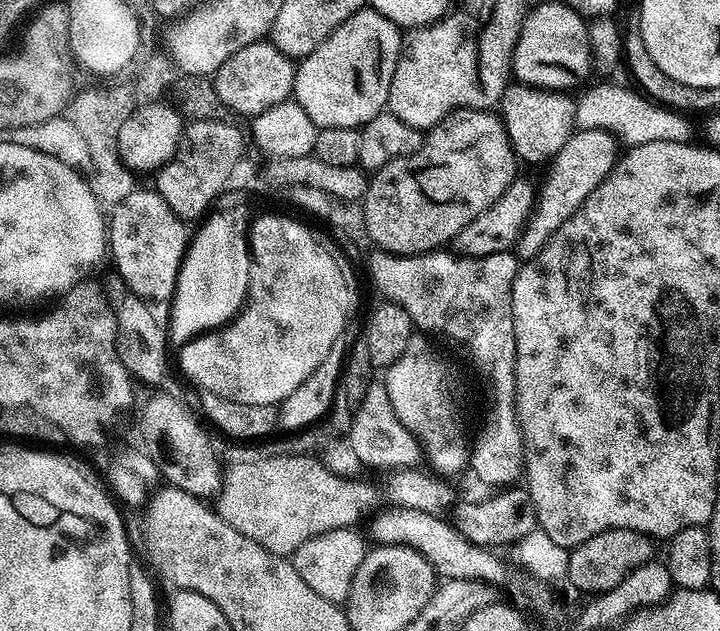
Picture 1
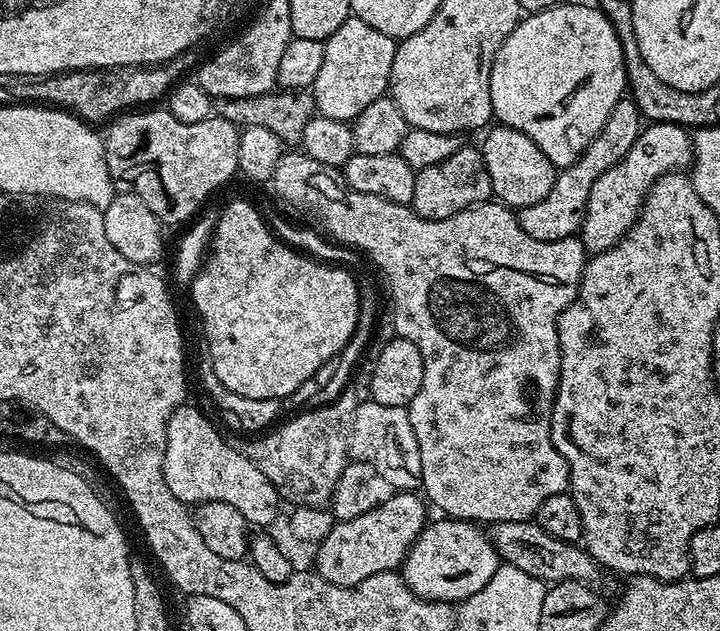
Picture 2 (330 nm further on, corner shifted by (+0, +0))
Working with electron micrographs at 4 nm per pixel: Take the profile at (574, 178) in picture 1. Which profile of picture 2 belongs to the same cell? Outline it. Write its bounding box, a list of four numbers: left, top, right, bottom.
[578,123,692,254]

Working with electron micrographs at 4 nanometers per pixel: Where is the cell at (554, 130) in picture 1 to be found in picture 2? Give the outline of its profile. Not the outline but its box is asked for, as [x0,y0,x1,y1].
[482,126,556,210]

